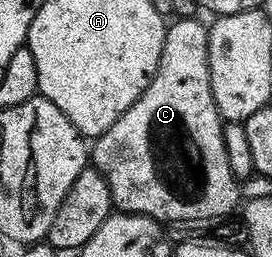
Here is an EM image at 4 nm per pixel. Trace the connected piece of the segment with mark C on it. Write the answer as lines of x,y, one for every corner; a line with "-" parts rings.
196,17
194,19
181,19
176,18
174,20
175,24
170,24
167,27
167,32
165,33
165,41
163,42
163,48
161,49
161,57
159,58
159,64
157,65
157,69
155,70
155,76
149,81
149,85
144,89
141,93
141,97
137,97
137,101
133,101
133,105
129,105
129,109
125,109
125,113
121,113
121,117
117,117
117,121
113,123
113,125
104,128
98,135
100,135
95,143
92,142
89,157
92,163
92,166
98,168
98,170
102,173
104,177
106,177
107,184
110,187
111,200
114,208
121,213
124,214
132,214
132,215
145,215
149,216
151,219
155,219
160,223
166,223
166,221
199,221
201,219
223,219
231,214
236,212
238,205
240,204
241,198
239,199
239,187
241,187
238,179
233,177
233,171
229,166
228,154
225,152
225,143
224,143
224,133
223,133
223,124
225,122
222,115
219,114
219,110
217,109
217,105
213,101
213,89
211,88
211,78
209,77
209,53
207,50
209,49
209,37
207,36
209,27
205,22
204,24
201,21
202,18

